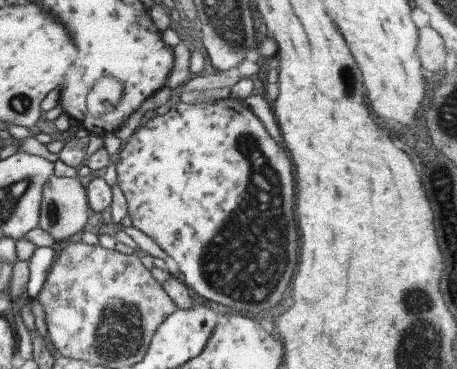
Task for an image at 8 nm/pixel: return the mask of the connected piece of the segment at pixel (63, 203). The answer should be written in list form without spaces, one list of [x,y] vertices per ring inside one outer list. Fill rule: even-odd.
[[[52,175],[42,184],[37,227],[50,234],[56,242],[62,242],[72,234],[80,232],[88,220],[86,191],[78,180],[78,176],[68,178]]]

